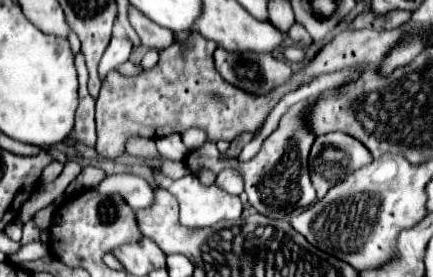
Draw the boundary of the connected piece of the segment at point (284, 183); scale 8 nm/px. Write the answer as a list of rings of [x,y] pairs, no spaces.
[[[344,82],[336,88],[324,90],[318,96],[310,96],[310,98],[290,106],[288,112],[282,116],[280,126],[264,140],[260,152],[248,162],[242,162],[238,158],[224,158],[218,152],[216,144],[212,144],[212,142],[204,142],[200,148],[190,150],[188,156],[184,158],[184,162],[188,164],[188,168],[194,174],[204,168],[212,170],[214,174],[220,174],[226,168],[236,170],[244,178],[244,192],[248,194],[248,202],[260,214],[264,214],[268,218],[284,218],[298,208],[306,208],[316,200],[316,190],[314,190],[314,186],[310,182],[310,174],[308,174],[308,154],[310,154],[310,148],[314,142],[314,132],[308,126],[308,112],[320,98],[330,98],[330,96],[340,94],[340,88],[346,84],[348,82]]]

